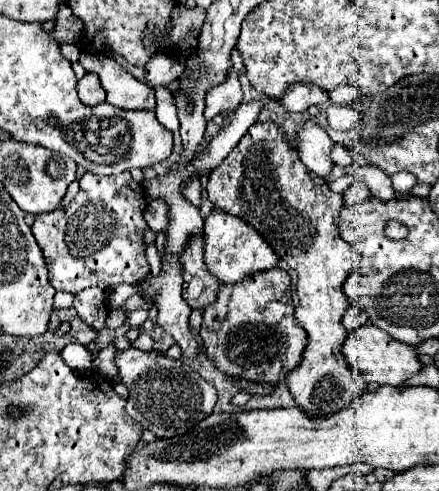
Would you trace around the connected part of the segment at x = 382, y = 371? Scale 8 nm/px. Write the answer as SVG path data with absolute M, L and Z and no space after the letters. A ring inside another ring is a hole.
M374 324L360 326L352 334L348 334L342 350L344 350L344 356L348 358L348 362L362 372L362 376L364 376L366 382L376 382L380 386L382 384L402 386L406 380L410 380L422 368L422 364L418 362L416 348L394 340L392 336L388 336L388 332L376 328Z

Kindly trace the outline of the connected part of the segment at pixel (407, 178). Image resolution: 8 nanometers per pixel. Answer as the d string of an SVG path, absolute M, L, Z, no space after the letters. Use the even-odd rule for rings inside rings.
M396 172L390 176L392 178L392 190L394 192L408 192L418 180L410 172Z

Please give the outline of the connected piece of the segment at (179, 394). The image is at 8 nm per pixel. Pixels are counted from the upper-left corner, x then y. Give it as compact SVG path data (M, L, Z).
M130 346L128 350L116 352L114 364L124 386L130 392L126 404L128 416L132 416L158 438L180 436L212 414L212 408L218 398L214 386L208 384L198 372L194 372L182 360L164 358L156 350L140 352L134 346Z

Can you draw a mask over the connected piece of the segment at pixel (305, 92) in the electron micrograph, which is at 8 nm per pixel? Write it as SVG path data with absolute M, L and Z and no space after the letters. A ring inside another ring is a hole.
M296 82L284 96L278 98L278 104L282 104L288 112L304 112L308 106L318 106L322 102L328 102L328 92L316 84L302 84Z

